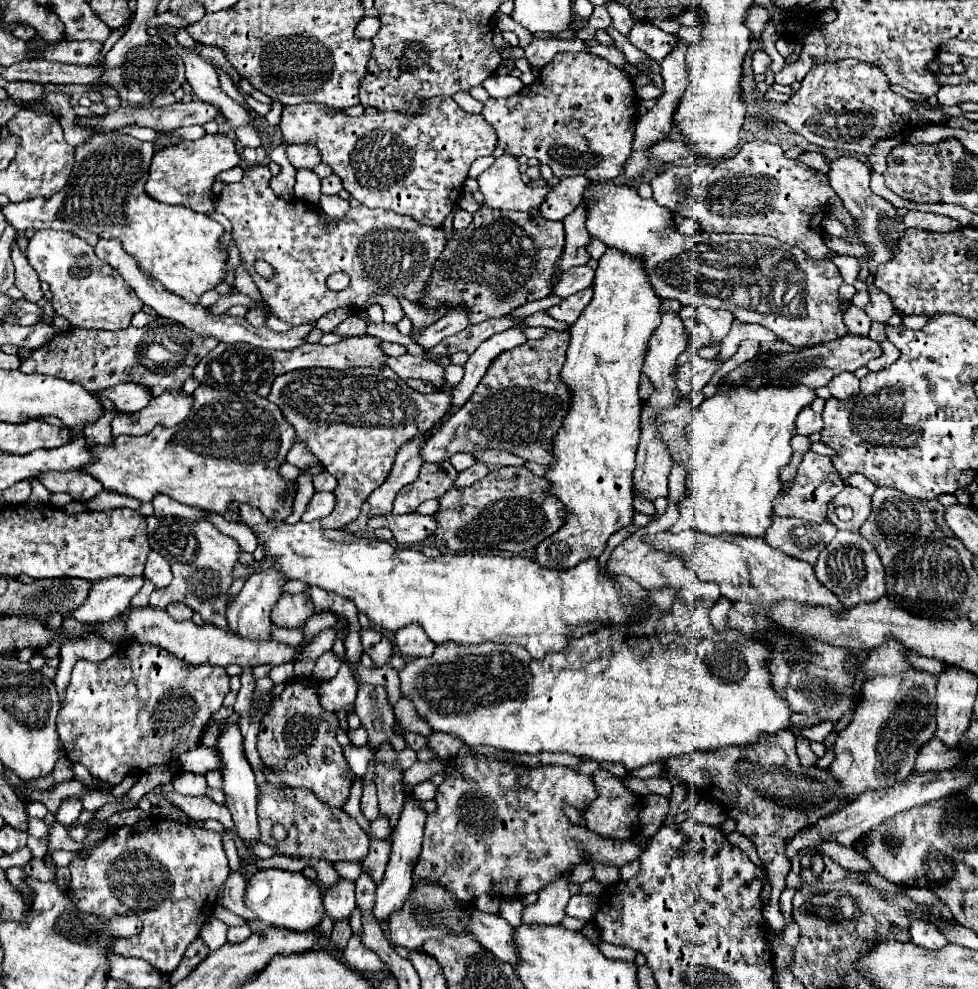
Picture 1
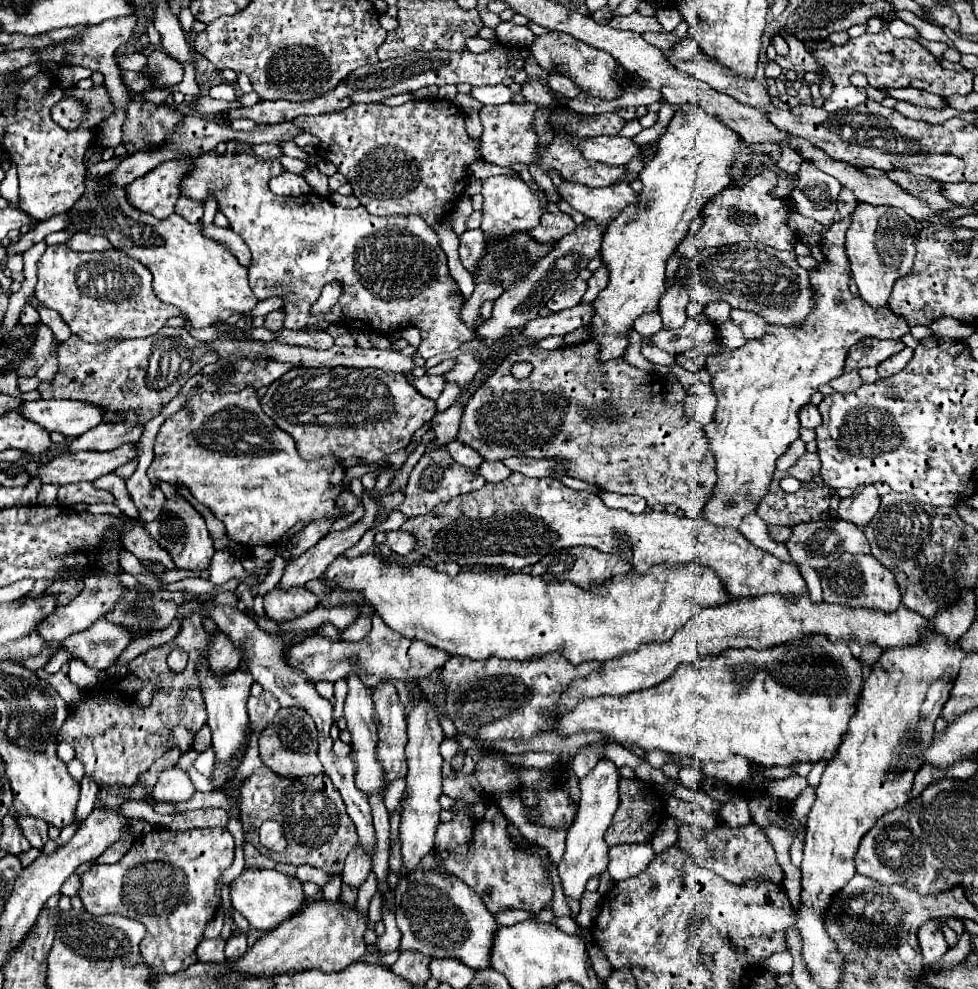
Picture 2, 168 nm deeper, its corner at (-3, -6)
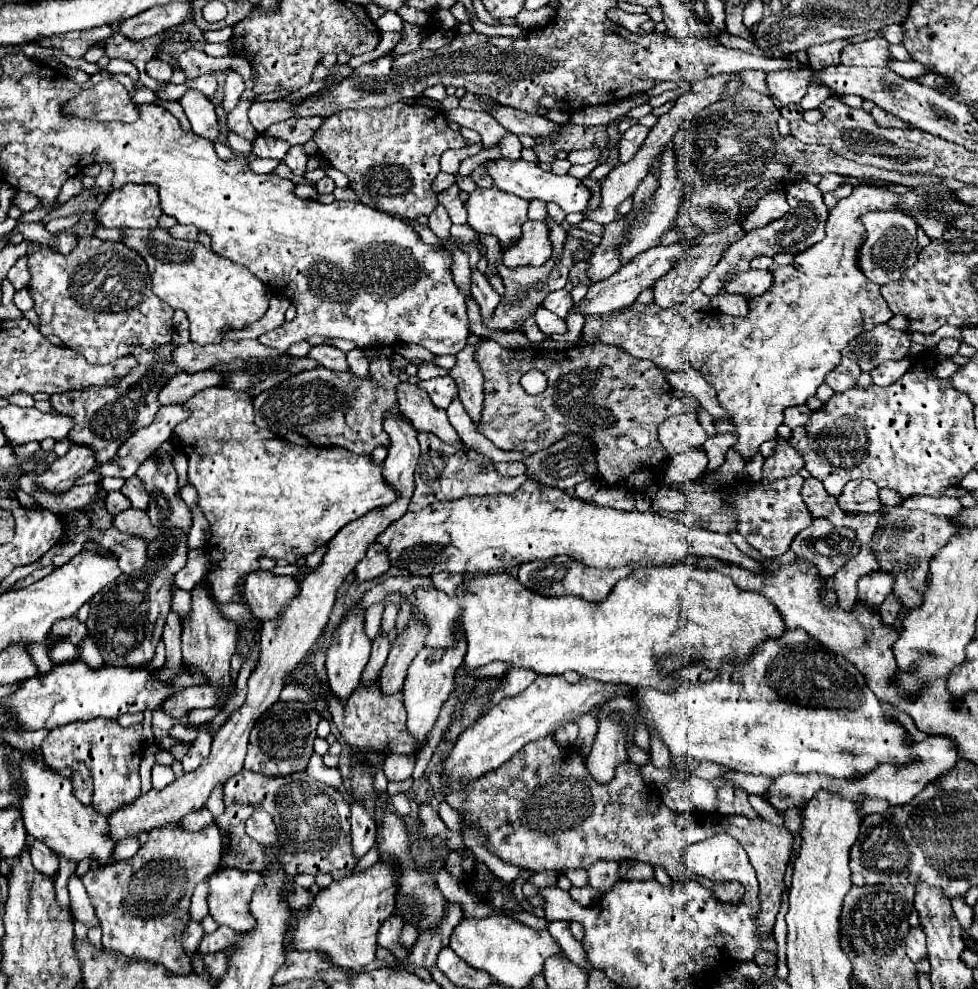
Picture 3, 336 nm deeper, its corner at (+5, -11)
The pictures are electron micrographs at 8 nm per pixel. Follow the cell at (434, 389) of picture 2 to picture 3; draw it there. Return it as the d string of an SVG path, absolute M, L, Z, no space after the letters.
M445 375L445 377L435 377L435 379L429 379L429 381L419 381L417 385L429 393L431 401L433 401L435 407L439 407L439 409L447 409L449 403L457 397L455 379L451 379L449 375Z

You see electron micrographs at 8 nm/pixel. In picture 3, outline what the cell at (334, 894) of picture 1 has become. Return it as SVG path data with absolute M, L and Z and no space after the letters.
M361 803L351 805L351 835L353 835L353 851L357 857L363 857L377 839L375 821Z

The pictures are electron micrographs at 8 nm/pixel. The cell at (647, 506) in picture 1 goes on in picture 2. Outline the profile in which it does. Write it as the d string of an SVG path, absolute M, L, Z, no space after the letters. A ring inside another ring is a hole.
M593 342L555 350L529 346L511 352L469 400L457 440L479 452L487 462L511 456L559 458L565 462L567 476L571 478L595 484L605 492L641 496L649 508L655 504L675 504L689 518L701 516L703 502L707 502L707 494L711 494L715 486L715 462L711 462L711 454L707 454L703 426L687 418L681 402L667 402L663 398L663 380L657 374L637 370L625 358L623 362L595 362ZM521 360L531 362L533 372L525 380L515 380L509 370Z

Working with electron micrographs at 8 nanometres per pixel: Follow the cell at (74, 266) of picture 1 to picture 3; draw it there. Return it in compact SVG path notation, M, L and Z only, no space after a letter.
M79 237L79 245L69 255L53 253L49 247L41 247L29 255L29 293L35 301L39 315L39 331L45 337L57 335L63 345L79 351L91 365L107 365L117 357L129 355L133 347L157 349L171 343L173 335L173 307L167 305L151 291L151 275L145 259L123 243L101 241L97 237Z

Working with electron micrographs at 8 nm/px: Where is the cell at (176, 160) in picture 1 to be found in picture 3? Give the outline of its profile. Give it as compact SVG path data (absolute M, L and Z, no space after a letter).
M151 185L113 189L95 211L99 225L107 229L155 229L159 215L159 193Z

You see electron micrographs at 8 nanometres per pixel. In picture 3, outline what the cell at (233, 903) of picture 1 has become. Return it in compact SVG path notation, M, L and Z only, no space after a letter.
M219 927L215 933L203 935L199 953L217 953L217 951L223 951L225 947L231 947L235 941L237 941L235 931L231 931L229 927Z

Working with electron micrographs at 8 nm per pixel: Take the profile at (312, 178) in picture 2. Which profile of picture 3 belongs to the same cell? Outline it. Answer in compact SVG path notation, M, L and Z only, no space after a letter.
M295 145L295 147L291 147L291 149L287 151L287 155L285 155L283 161L289 165L289 169L291 169L297 177L303 177L303 175L305 175L307 159L309 159L309 157L307 157L303 145Z

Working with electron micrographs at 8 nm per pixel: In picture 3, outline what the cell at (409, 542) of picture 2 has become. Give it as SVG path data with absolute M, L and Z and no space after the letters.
M373 543L367 555L355 565L355 581L371 581L383 573L387 573L389 563L387 563L387 551L379 547L379 543Z

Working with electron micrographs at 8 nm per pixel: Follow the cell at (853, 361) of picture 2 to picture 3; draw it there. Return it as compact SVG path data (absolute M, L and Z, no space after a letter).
M887 323L875 325L871 331L865 331L861 337L849 341L843 353L855 363L861 365L863 371L873 371L883 361L901 361L909 355L911 339L907 331L891 329Z

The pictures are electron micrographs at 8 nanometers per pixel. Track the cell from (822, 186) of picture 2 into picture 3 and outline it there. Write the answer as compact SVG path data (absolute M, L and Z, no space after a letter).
M803 177L791 181L787 185L787 203L789 203L789 213L783 215L781 219L765 225L765 227L759 227L759 229L753 229L751 233L747 233L739 243L731 245L721 261L711 269L711 275L705 277L705 281L701 283L701 291L709 297L715 297L715 293L719 293L725 285L725 279L731 279L735 271L747 271L749 269L749 261L757 255L767 255L767 257L773 257L777 253L791 253L791 255L797 255L797 253L803 253L807 247L815 245L817 241L823 239L825 235L825 221L827 221L827 207L823 203L823 195L821 191L817 191L815 185L807 183Z

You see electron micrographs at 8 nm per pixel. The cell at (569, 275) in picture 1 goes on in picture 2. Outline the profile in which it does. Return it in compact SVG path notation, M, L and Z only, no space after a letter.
M575 278L575 280L567 282L565 286L559 286L559 290L547 302L547 308L551 312L561 312L561 310L567 310L571 306L577 306L581 296L585 294L585 290L587 290L587 282L581 278Z

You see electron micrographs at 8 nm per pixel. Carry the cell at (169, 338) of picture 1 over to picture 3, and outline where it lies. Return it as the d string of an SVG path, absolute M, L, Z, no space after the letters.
M173 345L159 347L155 351L143 351L141 347L135 349L133 353L139 355L139 363L143 363L143 367L139 367L135 375L127 375L127 379L119 381L115 387L85 387L83 391L51 395L51 405L55 411L75 421L73 429L69 431L71 443L89 447L97 463L103 465L115 457L117 449L129 439L131 433L147 427L159 409L159 403L155 401L159 387L167 383L169 375L175 375L175 367L171 367L171 347Z

